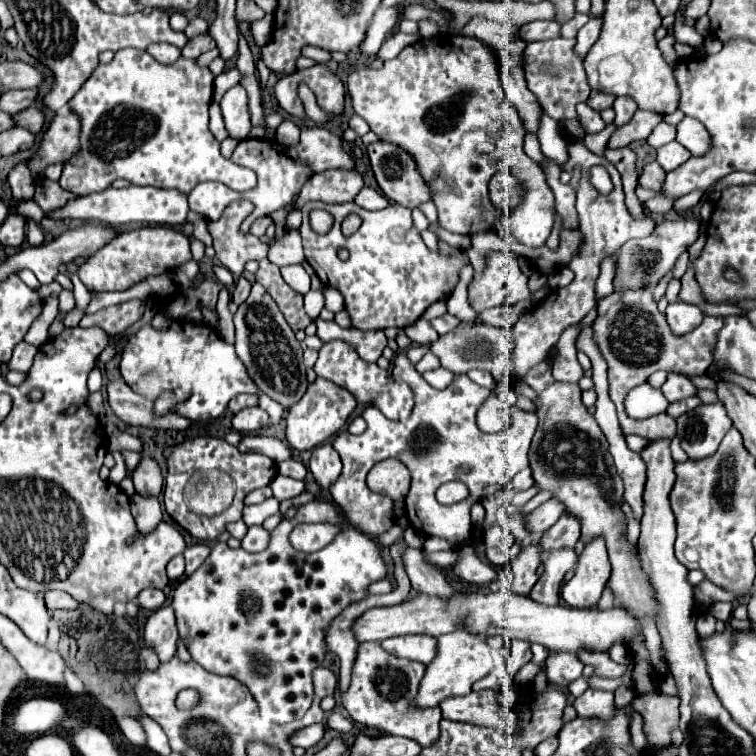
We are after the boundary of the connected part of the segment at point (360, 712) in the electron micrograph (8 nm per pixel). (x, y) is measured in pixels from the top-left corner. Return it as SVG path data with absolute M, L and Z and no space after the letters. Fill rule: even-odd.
M378 642L360 644L358 658L352 670L352 684L346 694L342 694L342 702L352 722L358 726L380 728L394 736L404 736L418 742L422 748L432 746L440 736L440 708L418 710L412 708L410 700L418 692L418 684L426 672L426 666L420 662L410 662L404 658L396 658L382 650Z

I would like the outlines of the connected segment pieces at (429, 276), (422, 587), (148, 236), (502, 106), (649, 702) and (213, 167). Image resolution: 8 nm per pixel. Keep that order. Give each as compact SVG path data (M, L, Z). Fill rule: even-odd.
M308 202L302 206L302 244L306 262L316 270L318 278L332 288L338 288L344 296L344 306L352 318L352 326L358 330L384 330L412 326L424 310L438 302L446 290L452 290L460 280L462 258L448 258L440 252L430 252L422 242L420 232L412 222L412 210L400 204L390 204L384 210L368 212L354 202L348 204L324 204ZM314 208L328 210L334 216L334 226L326 236L314 234L308 224L308 214ZM360 210L360 230L350 238L340 232L342 220ZM346 248L350 258L342 262L338 250Z
M404 548L402 552L402 566L410 578L410 584L416 592L434 594L434 596L452 596L452 588L448 586L444 574L426 562L424 550Z
M146 226L140 230L132 230L126 234L116 236L96 254L92 254L78 270L80 280L90 292L114 292L114 290L128 290L130 286L138 284L146 276L158 276L168 272L168 268L186 264L192 260L190 242L184 234L168 226Z
M460 34L422 38L404 48L396 58L386 60L378 70L360 68L352 72L348 76L348 92L352 96L354 112L368 122L370 130L376 132L380 140L408 150L420 164L422 176L434 188L434 204L438 208L442 228L466 236L496 228L500 222L500 212L488 198L488 182L496 172L508 168L526 188L522 204L508 216L514 236L526 246L542 246L548 240L554 226L554 194L544 180L542 168L524 154L524 124L516 114L516 106L502 90L496 56L480 40Z
M646 692L634 696L632 708L644 718L644 734L652 746L668 746L670 732L678 726L680 698L664 692Z
M124 48L116 52L114 60L110 64L100 64L76 92L76 96L68 102L70 112L76 112L76 116L80 116L80 152L76 152L76 156L72 156L64 164L60 186L78 196L102 192L116 178L124 178L130 184L138 186L176 188L184 194L206 180L222 182L238 192L254 188L256 174L222 158L220 142L208 130L212 86L214 76L208 68L200 68L196 60L180 58L178 62L164 66L156 62L148 52L136 48Z

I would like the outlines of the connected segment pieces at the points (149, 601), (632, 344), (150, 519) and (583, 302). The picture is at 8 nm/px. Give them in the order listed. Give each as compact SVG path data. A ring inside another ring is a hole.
M148 588L148 590L144 590L144 592L140 592L138 594L138 602L140 602L140 606L144 608L144 610L158 610L162 604L164 604L164 600L166 600L166 596L164 596L164 592L162 590L156 590L156 588Z
M650 288L642 290L614 290L612 296L598 300L598 318L592 324L594 340L608 364L608 382L610 382L610 398L616 404L618 420L624 434L636 434L642 438L674 438L676 434L676 420L660 414L648 420L632 420L626 416L624 398L630 388L644 384L648 376L656 370L686 374L686 376L700 376L708 374L712 366L712 346L716 344L716 334L722 328L722 318L706 316L704 322L684 334L676 336L668 328L666 316L658 310L656 300L652 298Z
M138 494L132 496L132 516L136 520L140 536L152 532L164 518L158 498L142 498Z
M568 140L566 148L568 148L568 164L564 164L564 170L572 174L576 168L580 168L580 180L576 186L576 192L578 192L576 210L580 214L580 230L584 232L584 246L580 248L578 256L570 262L570 268L574 268L576 272L576 278L572 280L572 284L560 290L552 290L540 306L534 306L532 310L528 310L512 328L512 336L516 344L514 376L518 380L522 380L534 366L548 360L550 352L556 348L560 334L566 330L566 326L578 324L596 306L596 278L600 276L600 262L612 252L618 252L620 246L626 240L636 238L636 234L650 234L654 230L654 222L650 216L644 216L642 220L634 220L630 216L624 204L620 174L604 156L592 154L586 148L586 144L578 140ZM596 164L602 164L610 172L610 178L614 182L614 190L610 194L600 194L590 182L590 168Z

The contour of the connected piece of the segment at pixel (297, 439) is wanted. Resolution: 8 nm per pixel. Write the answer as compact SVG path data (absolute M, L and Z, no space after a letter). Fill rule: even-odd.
M316 378L316 382L308 386L308 392L304 394L304 398L286 416L288 444L298 452L304 452L314 448L316 444L322 444L326 438L336 434L346 424L348 416L354 412L356 406L358 406L356 398L346 388L340 388L338 384L332 384L324 378Z

